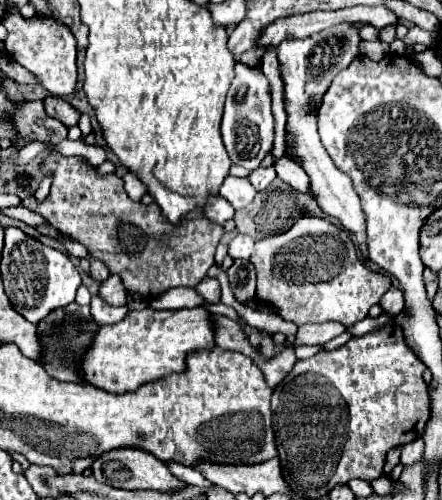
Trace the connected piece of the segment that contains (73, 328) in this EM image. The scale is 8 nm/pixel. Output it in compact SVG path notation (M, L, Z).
M73 302L67 308L59 308L59 310L51 312L45 320L39 322L39 338L43 340L41 366L57 380L71 380L71 382L87 384L87 382L83 382L83 378L77 372L77 362L83 356L83 352L87 350L87 346L93 340L93 336L97 334L97 330L99 330L99 326L93 322L93 318L89 314L89 306L79 306Z

